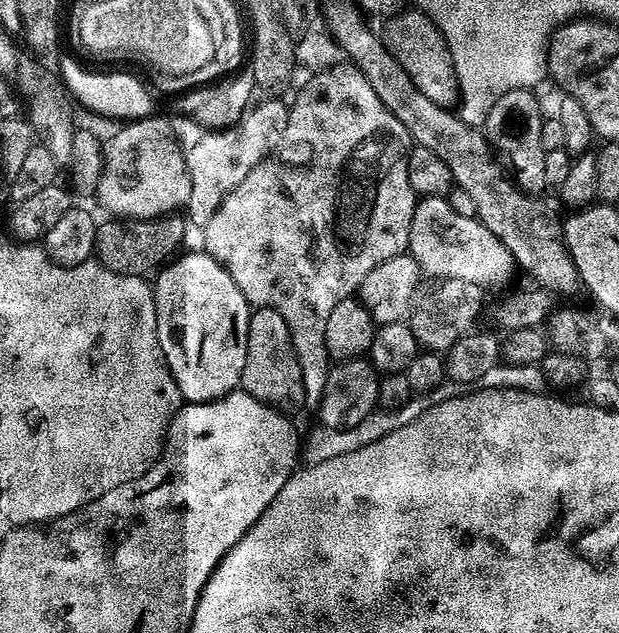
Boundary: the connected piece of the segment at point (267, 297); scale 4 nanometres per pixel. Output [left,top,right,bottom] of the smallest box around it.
[202,63,417,399]

